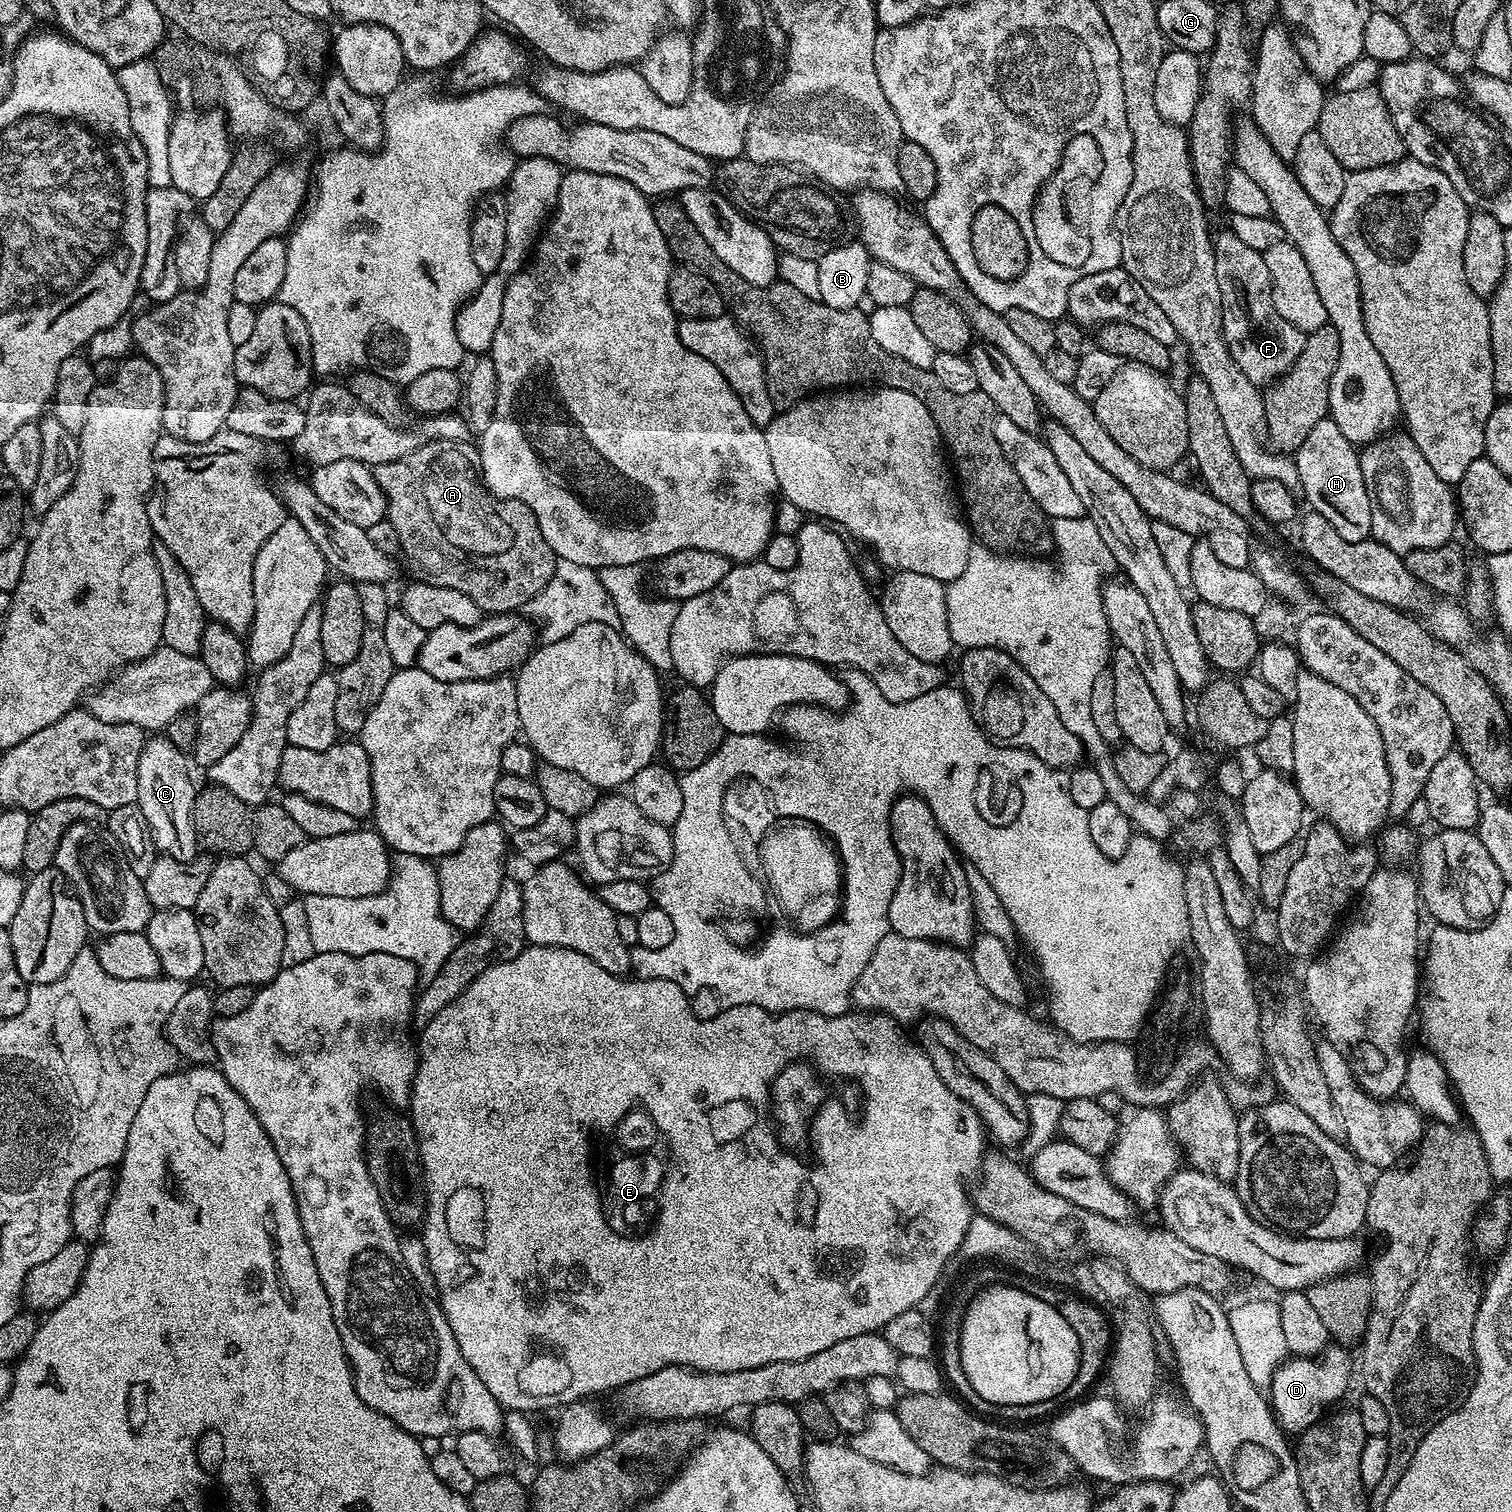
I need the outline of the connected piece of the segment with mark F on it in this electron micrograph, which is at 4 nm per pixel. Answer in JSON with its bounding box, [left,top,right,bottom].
[1214,230,1306,386]

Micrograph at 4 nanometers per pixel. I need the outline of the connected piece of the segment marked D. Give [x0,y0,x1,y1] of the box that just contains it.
[1270,1346,1354,1433]

